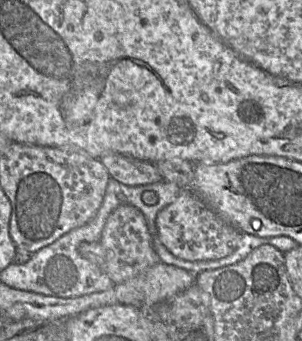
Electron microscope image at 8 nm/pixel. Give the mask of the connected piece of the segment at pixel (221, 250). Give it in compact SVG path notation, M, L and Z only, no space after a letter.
M182 188L175 201L159 211L156 226L163 246L175 257L186 261L224 258L235 251L239 242L239 231L190 188Z

